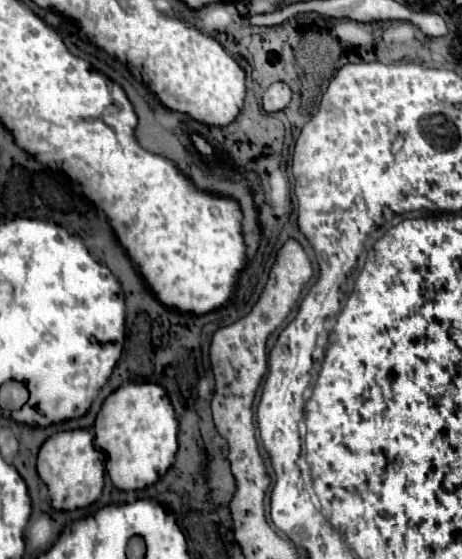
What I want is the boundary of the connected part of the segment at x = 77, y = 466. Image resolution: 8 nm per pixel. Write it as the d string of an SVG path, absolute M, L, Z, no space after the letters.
M71 430L51 436L39 450L37 474L47 484L51 506L59 512L69 512L77 508L91 506L103 490L105 476L105 456L93 444L93 434L89 430Z

